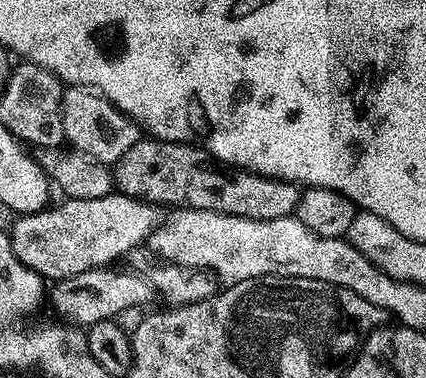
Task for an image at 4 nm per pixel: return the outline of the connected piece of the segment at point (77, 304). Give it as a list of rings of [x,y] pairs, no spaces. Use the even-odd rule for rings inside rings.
[[[93,267],[91,271],[87,271],[86,273],[78,273],[73,277],[72,279],[62,279],[59,280],[55,284],[56,292],[51,292],[50,295],[50,303],[52,299],[52,303],[54,306],[56,306],[56,311],[58,314],[61,315],[61,320],[67,321],[69,324],[72,325],[79,325],[81,328],[87,329],[92,326],[92,324],[97,323],[98,321],[102,321],[103,319],[116,319],[117,317],[120,317],[120,314],[123,313],[123,311],[132,311],[135,309],[135,307],[144,307],[147,305],[148,302],[151,301],[152,295],[154,299],[154,288],[151,283],[148,282],[147,278],[143,274],[135,275],[132,271],[112,271],[116,269],[109,269],[108,267]]]

